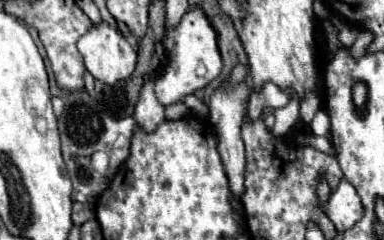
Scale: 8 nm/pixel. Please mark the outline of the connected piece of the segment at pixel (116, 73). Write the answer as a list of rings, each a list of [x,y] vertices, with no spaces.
[[[107,21],[95,23],[79,41],[77,49],[85,61],[89,73],[101,83],[115,85],[127,79],[137,63],[137,53]]]

